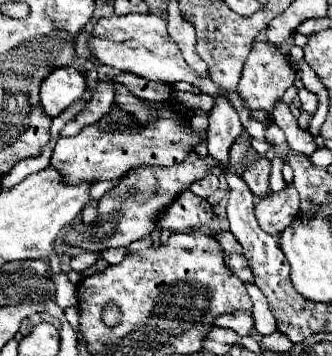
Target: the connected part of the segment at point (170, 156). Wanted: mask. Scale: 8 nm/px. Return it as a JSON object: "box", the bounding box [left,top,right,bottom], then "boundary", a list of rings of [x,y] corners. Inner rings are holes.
{"box":[51,118,203,184],"boundary":[[[161,118],[153,128],[145,128],[145,132],[117,132],[117,136],[101,136],[95,124],[83,128],[77,136],[59,138],[51,166],[55,166],[65,176],[65,180],[75,184],[79,184],[79,180],[93,180],[93,176],[97,176],[97,180],[111,180],[121,178],[139,166],[169,168],[173,164],[185,162],[203,138],[203,134],[195,132],[187,124],[179,124],[173,118]]]}

